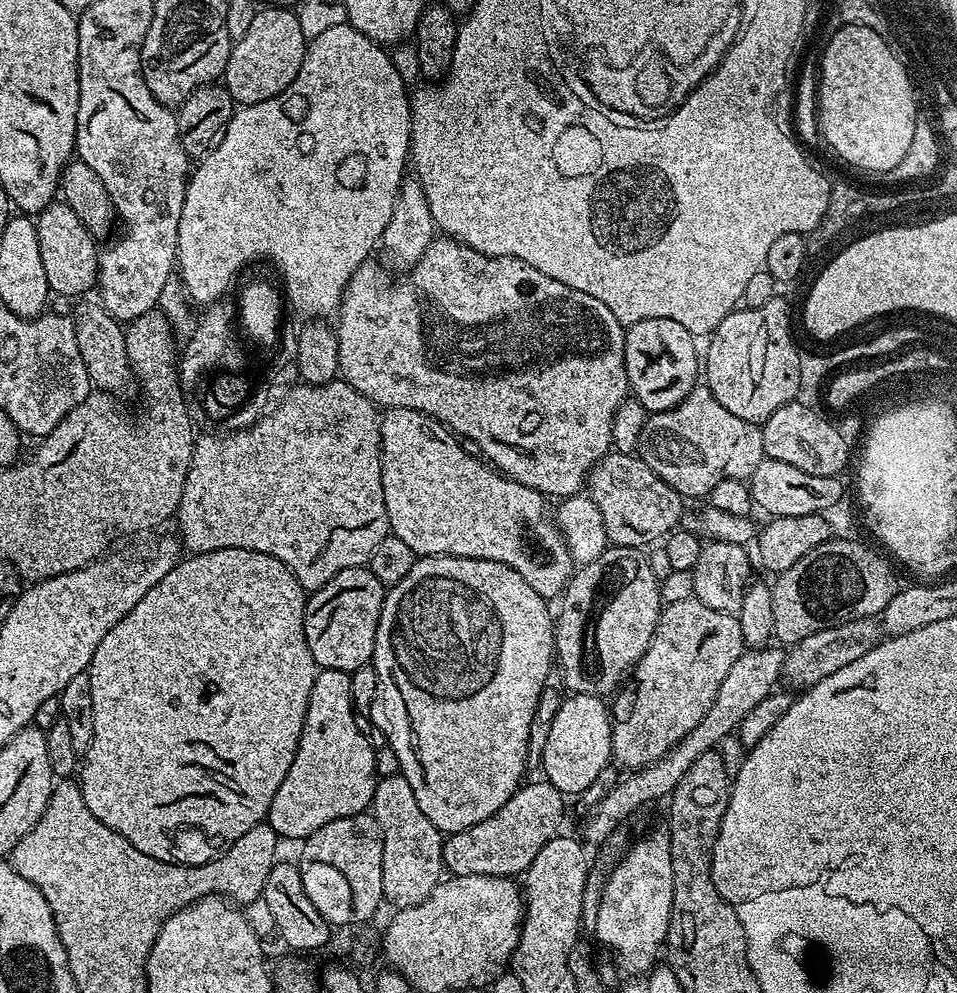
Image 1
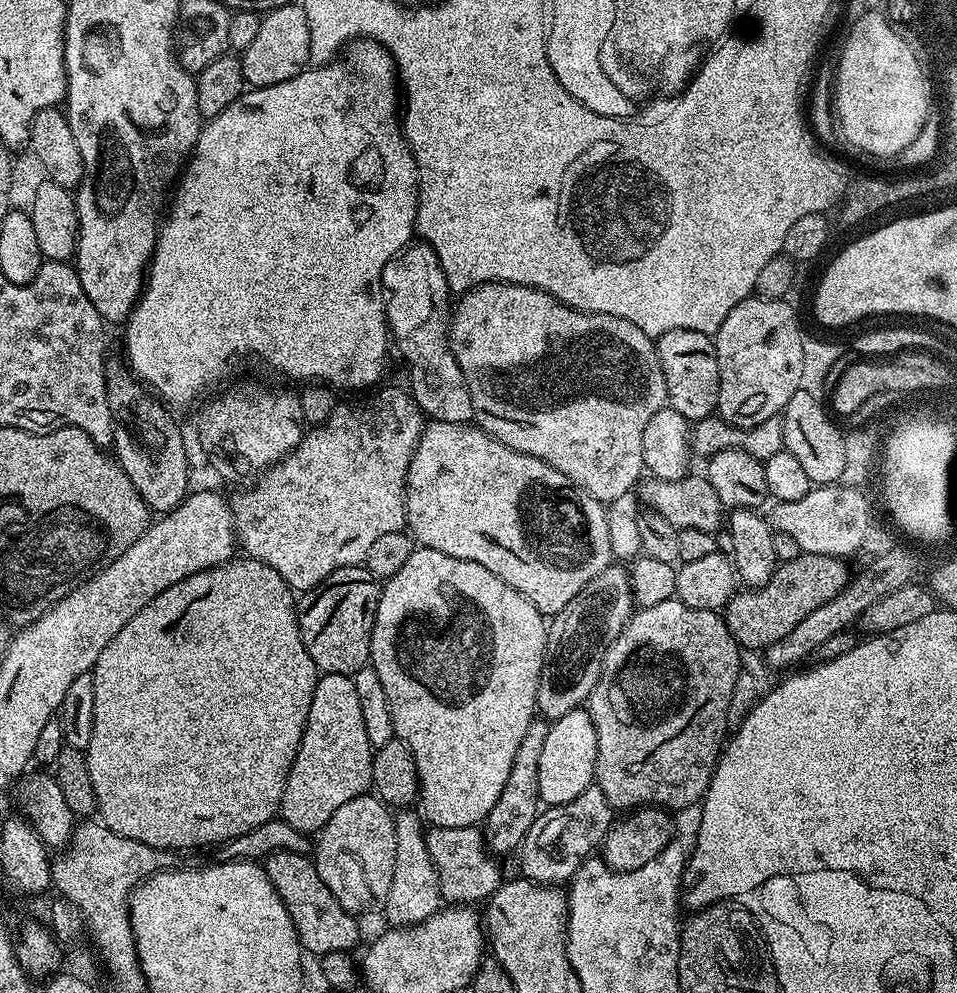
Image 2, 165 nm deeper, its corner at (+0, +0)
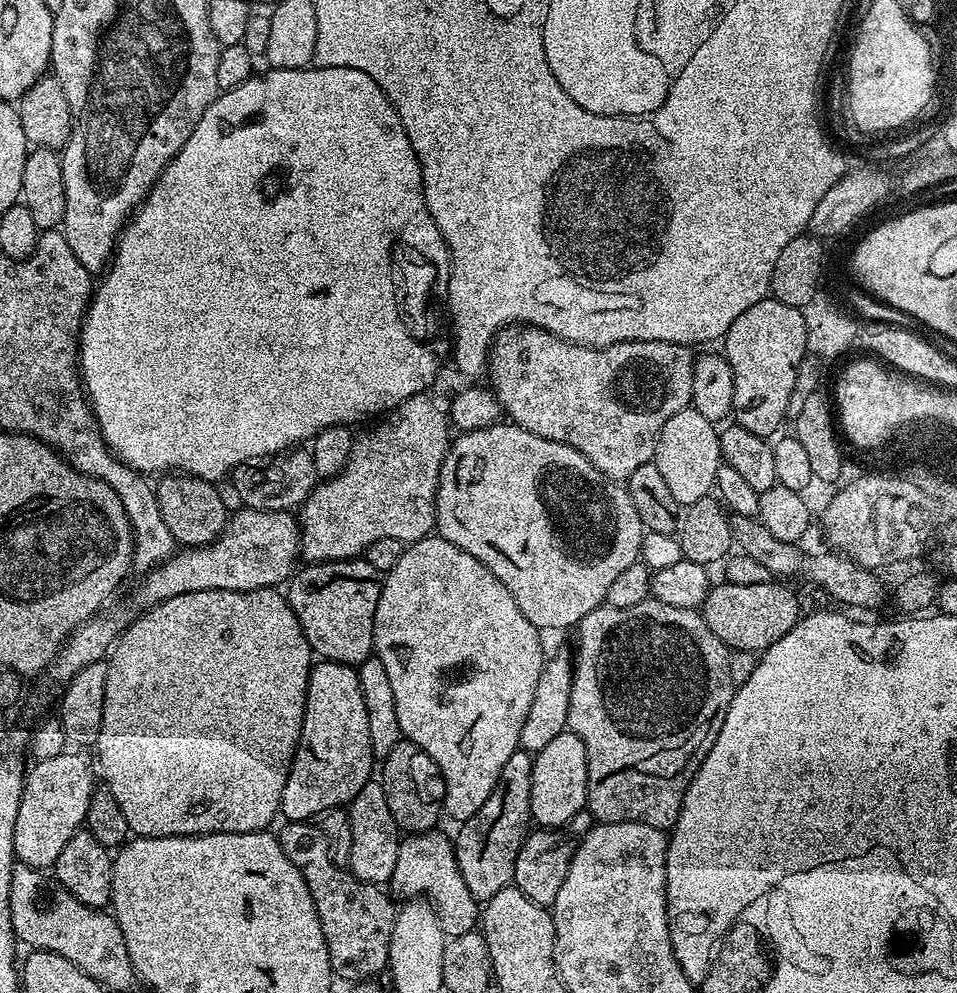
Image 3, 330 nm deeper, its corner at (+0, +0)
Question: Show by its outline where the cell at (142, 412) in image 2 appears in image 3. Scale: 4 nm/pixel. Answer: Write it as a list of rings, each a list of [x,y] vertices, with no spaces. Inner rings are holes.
[[[168,474],[161,480],[164,481],[155,485],[158,510],[162,510],[162,522],[170,526],[177,545],[203,548],[205,544],[213,544],[230,519],[228,504],[216,489],[219,487],[213,481],[187,474]]]

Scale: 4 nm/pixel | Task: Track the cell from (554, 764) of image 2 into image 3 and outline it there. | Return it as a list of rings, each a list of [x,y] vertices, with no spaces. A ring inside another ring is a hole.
[[[566,730],[552,739],[542,751],[535,753],[530,778],[532,819],[541,829],[560,830],[572,819],[573,823],[585,811],[587,803],[586,746],[582,746],[582,738],[578,738],[578,734]]]

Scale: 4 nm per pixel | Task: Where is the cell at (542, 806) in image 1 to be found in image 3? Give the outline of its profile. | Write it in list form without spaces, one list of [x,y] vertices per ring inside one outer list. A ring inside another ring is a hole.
[[[440,830],[408,834],[401,839],[398,862],[394,862],[394,874],[390,881],[393,897],[407,902],[413,898],[423,898],[431,904],[438,926],[442,926],[445,937],[457,936],[473,931],[482,916],[482,908],[470,894],[462,870],[458,870],[456,849],[453,841],[448,840]]]

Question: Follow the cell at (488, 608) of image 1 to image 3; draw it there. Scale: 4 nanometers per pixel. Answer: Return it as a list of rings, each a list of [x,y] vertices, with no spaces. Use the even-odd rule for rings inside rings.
[[[433,534],[424,540],[416,540],[407,545],[398,558],[394,570],[390,570],[383,577],[380,586],[380,597],[378,606],[374,614],[374,634],[372,642],[374,645],[374,655],[386,666],[386,675],[390,678],[390,686],[394,690],[394,710],[398,710],[398,726],[401,733],[412,743],[416,744],[438,766],[438,770],[444,779],[444,803],[443,811],[448,812],[456,819],[456,822],[468,820],[478,810],[482,810],[482,802],[490,798],[490,790],[498,782],[498,774],[502,774],[502,765],[510,759],[510,754],[514,754],[520,748],[520,735],[522,734],[522,722],[526,722],[526,714],[530,711],[530,702],[534,698],[534,686],[538,686],[538,678],[541,670],[544,669],[546,651],[540,645],[541,633],[518,610],[518,602],[506,590],[506,586],[478,558],[466,554],[466,550],[458,550],[450,542],[446,542],[439,534]]]

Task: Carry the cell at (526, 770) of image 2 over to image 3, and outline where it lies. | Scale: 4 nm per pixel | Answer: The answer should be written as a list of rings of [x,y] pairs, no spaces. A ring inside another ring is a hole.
[[[523,750],[510,754],[510,759],[502,765],[502,774],[498,774],[494,790],[490,790],[490,798],[482,802],[482,810],[463,821],[459,825],[460,833],[454,836],[458,870],[462,870],[462,879],[478,902],[487,902],[498,890],[512,884],[518,850],[522,850],[533,823],[530,810],[533,759],[533,753]]]

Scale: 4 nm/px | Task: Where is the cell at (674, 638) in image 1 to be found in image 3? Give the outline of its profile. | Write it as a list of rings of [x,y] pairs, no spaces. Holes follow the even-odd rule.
[[[647,598],[640,605],[630,606],[629,609],[616,609],[607,606],[601,606],[590,610],[590,614],[586,614],[586,618],[582,618],[578,627],[575,629],[576,635],[576,652],[574,651],[574,667],[572,669],[572,689],[570,690],[570,714],[568,715],[567,731],[578,734],[578,738],[582,738],[582,746],[586,746],[586,766],[588,767],[588,803],[587,811],[590,813],[593,821],[601,824],[617,824],[625,820],[626,822],[642,822],[646,826],[654,826],[665,830],[671,829],[676,823],[678,814],[682,810],[682,802],[686,790],[690,786],[690,782],[694,778],[694,774],[698,774],[698,766],[702,766],[702,762],[706,758],[706,754],[710,754],[710,750],[714,746],[714,742],[718,738],[718,734],[724,725],[726,718],[726,710],[730,710],[730,702],[732,701],[732,693],[734,685],[730,678],[730,650],[717,638],[710,630],[710,626],[706,626],[703,615],[694,608],[679,608],[678,606],[670,606],[661,600]]]

